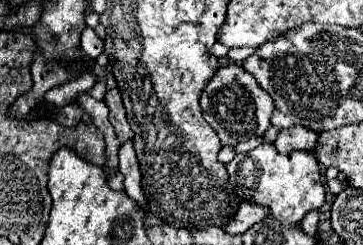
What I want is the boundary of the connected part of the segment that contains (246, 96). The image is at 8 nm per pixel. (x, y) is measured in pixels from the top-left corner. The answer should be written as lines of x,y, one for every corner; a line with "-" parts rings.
227,63
219,67
219,71
213,75
205,91
201,93
199,103
205,119
217,131
223,145
235,147
237,143
249,137
261,135
271,127
271,113
273,113
271,95
259,89
259,83
255,83
255,77
251,77
251,73
247,73
239,63

